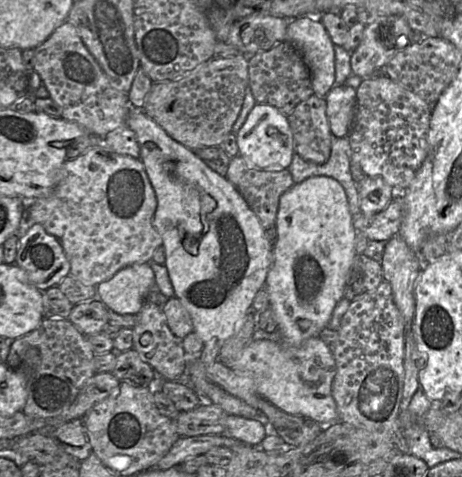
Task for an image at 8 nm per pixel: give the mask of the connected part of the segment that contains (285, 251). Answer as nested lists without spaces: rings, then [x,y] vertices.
[[[327,176],[309,177],[280,197],[276,216],[277,241],[265,289],[269,296],[280,340],[299,346],[327,327],[334,307],[343,298],[354,261],[356,230],[344,188]]]

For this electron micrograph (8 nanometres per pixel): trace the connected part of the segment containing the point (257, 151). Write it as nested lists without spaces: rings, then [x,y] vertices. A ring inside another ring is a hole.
[[[258,104],[250,111],[236,135],[239,156],[263,170],[286,170],[294,155],[294,139],[288,118],[274,106]]]

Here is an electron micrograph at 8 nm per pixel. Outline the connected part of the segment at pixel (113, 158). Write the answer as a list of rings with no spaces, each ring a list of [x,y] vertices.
[[[98,145],[73,160],[66,160],[61,169],[61,180],[50,194],[27,201],[26,217],[29,224],[41,224],[59,240],[70,262],[70,275],[86,285],[97,287],[126,266],[152,261],[156,248],[163,245],[162,237],[152,224],[156,209],[156,194],[140,158],[117,154],[107,145]]]

